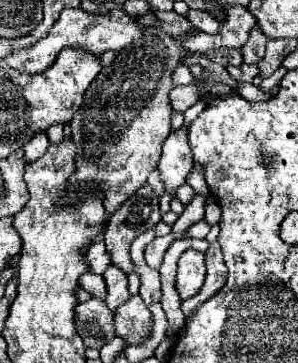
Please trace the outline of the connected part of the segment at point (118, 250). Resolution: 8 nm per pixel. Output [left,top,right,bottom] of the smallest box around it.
[104,182,160,274]

